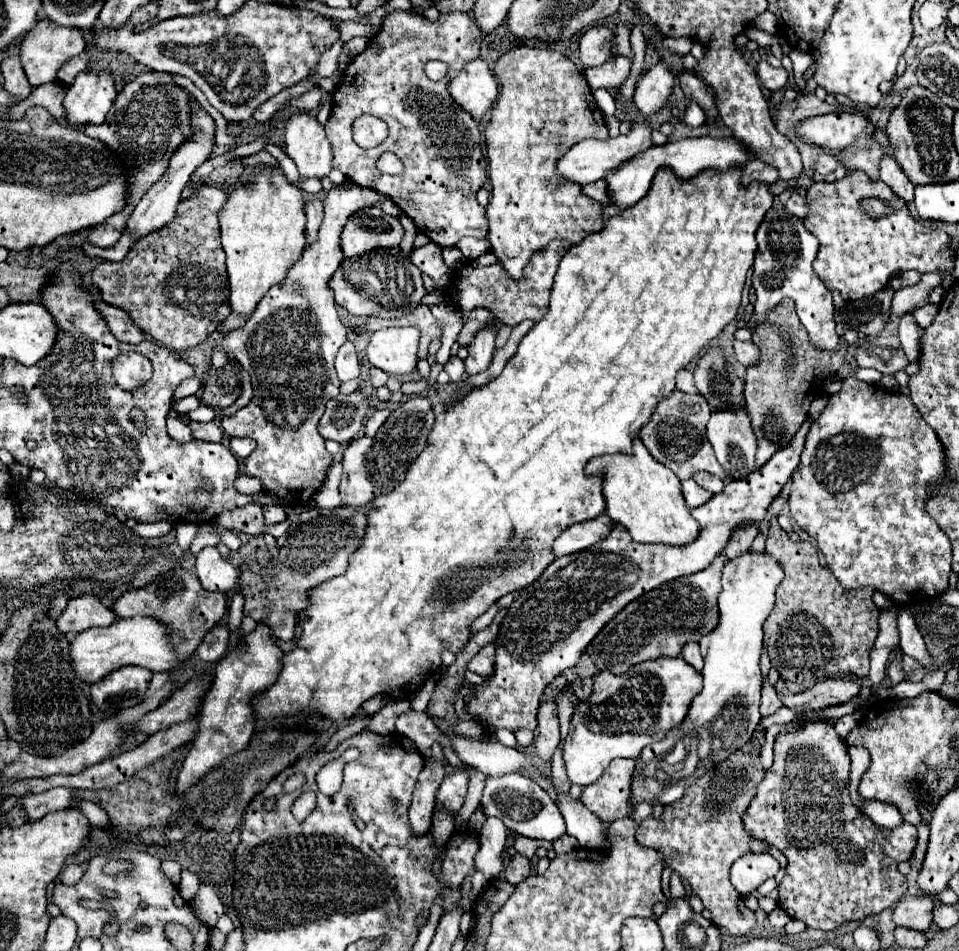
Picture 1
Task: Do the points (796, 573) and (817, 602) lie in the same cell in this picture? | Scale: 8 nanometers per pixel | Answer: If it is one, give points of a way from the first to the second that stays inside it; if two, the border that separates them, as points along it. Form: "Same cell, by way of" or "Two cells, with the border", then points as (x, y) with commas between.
Same cell, by way of (812, 586)

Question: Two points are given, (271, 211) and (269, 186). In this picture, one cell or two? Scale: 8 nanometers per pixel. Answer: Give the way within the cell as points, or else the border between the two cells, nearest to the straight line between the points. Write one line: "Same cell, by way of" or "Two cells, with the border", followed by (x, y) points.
Same cell, by way of (265, 197)

